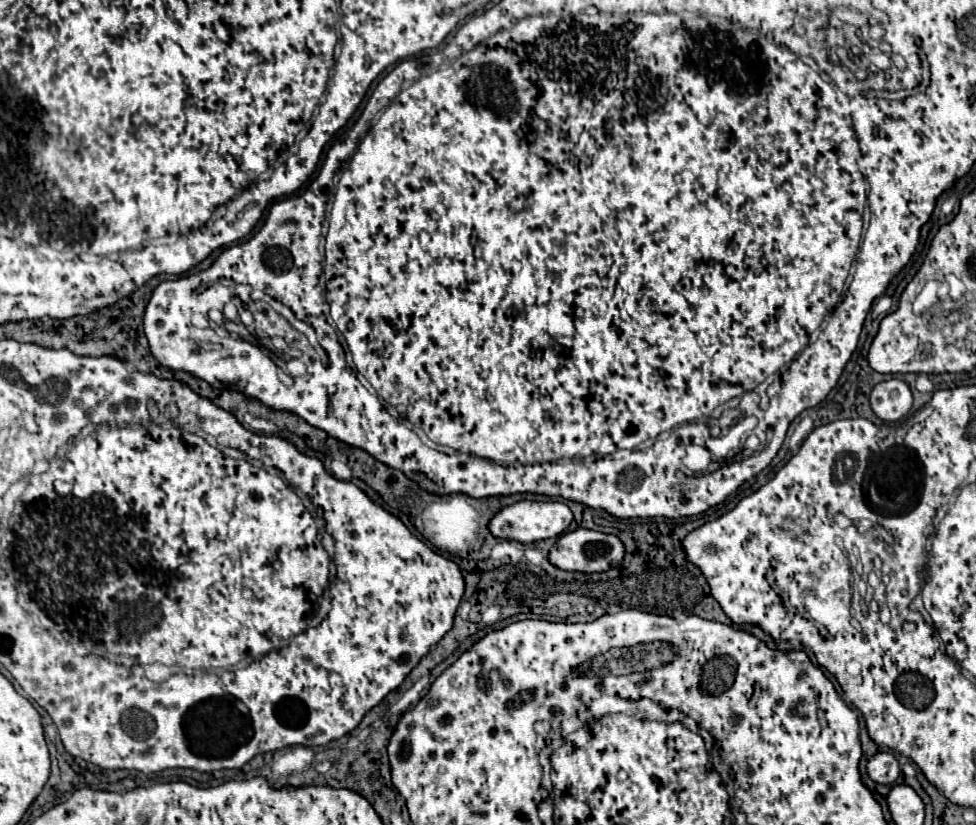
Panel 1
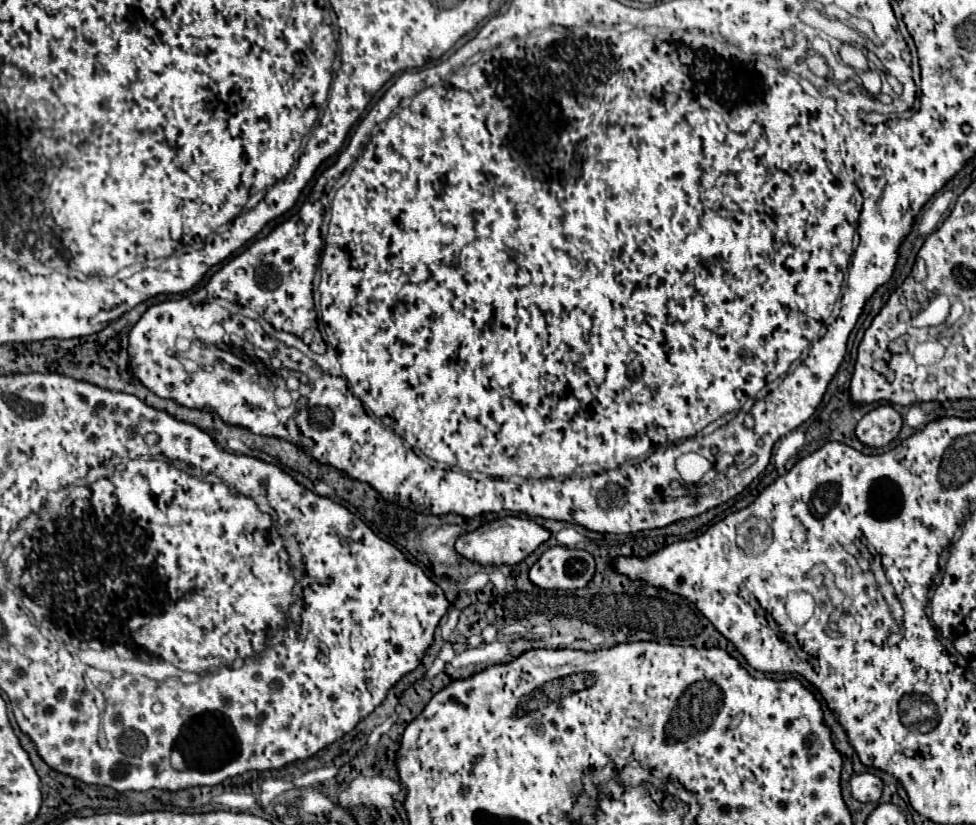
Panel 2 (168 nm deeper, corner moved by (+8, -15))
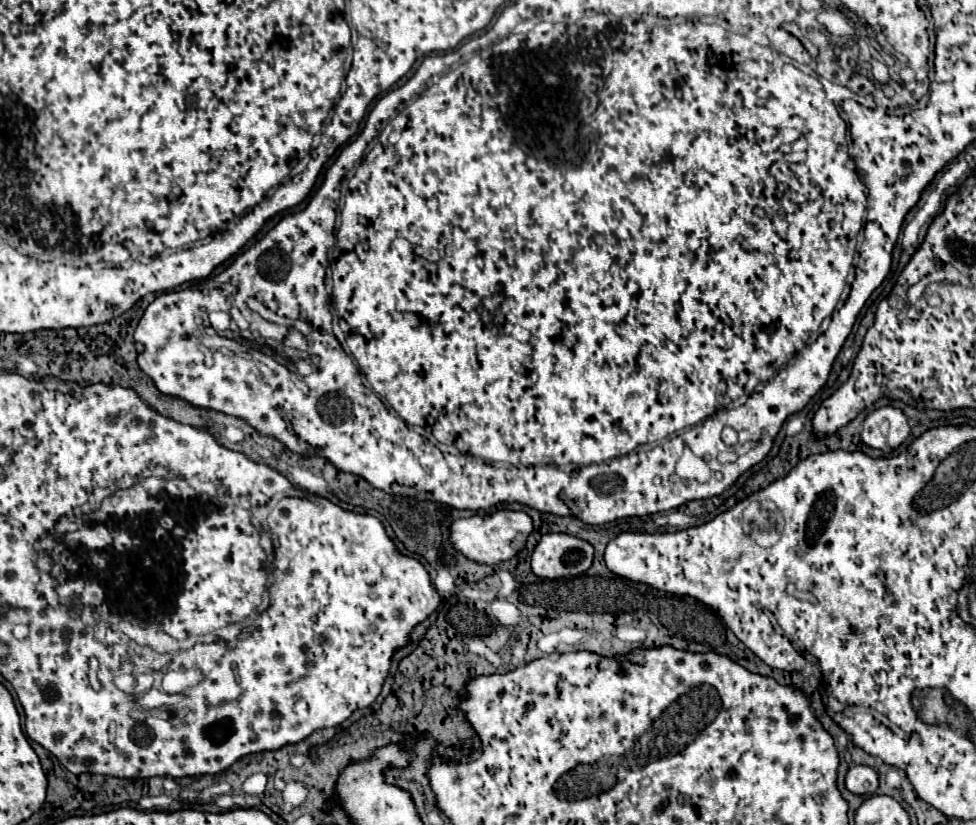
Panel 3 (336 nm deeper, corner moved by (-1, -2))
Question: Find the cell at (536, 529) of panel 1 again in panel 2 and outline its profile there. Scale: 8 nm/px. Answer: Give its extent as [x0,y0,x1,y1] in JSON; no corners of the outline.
[455,516,551,566]

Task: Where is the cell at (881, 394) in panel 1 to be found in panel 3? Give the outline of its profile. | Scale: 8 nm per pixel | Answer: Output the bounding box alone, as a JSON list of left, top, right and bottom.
[862,407,910,453]

